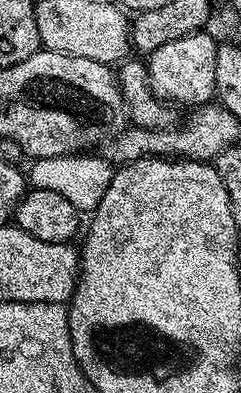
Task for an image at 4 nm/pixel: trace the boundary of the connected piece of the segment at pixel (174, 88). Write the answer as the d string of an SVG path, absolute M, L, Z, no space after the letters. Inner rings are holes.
M208 31L182 35L182 39L170 39L158 47L158 51L147 54L146 64L149 85L161 102L173 106L207 105L216 96L215 59L218 41Z

